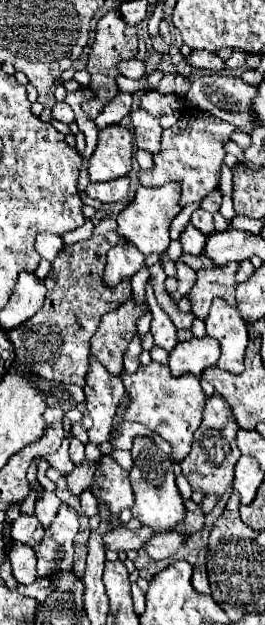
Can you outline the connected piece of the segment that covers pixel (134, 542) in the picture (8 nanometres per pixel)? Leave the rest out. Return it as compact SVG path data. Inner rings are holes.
M118 527L118 529L112 529L104 535L102 543L106 549L112 549L116 553L120 551L138 551L142 549L142 545L152 537L156 535L154 531L148 531L148 527L140 527L138 531L130 531L126 527Z

